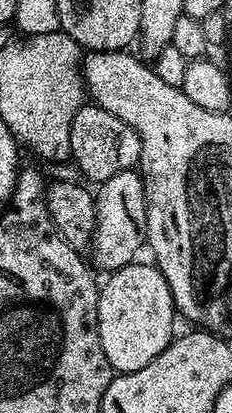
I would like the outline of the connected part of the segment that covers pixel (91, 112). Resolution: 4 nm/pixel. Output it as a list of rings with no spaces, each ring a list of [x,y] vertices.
[[[95,105],[82,106],[78,113],[74,113],[74,121],[70,125],[70,149],[70,159],[80,168],[83,178],[92,185],[105,183],[114,177],[114,173],[133,170],[139,164],[142,153],[136,130],[126,125],[126,121],[118,121],[114,113],[106,113],[106,109]]]

